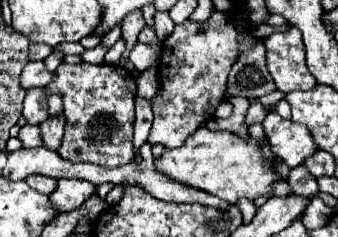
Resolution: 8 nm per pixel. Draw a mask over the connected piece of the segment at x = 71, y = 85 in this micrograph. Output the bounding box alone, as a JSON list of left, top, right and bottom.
[46,63,136,167]

